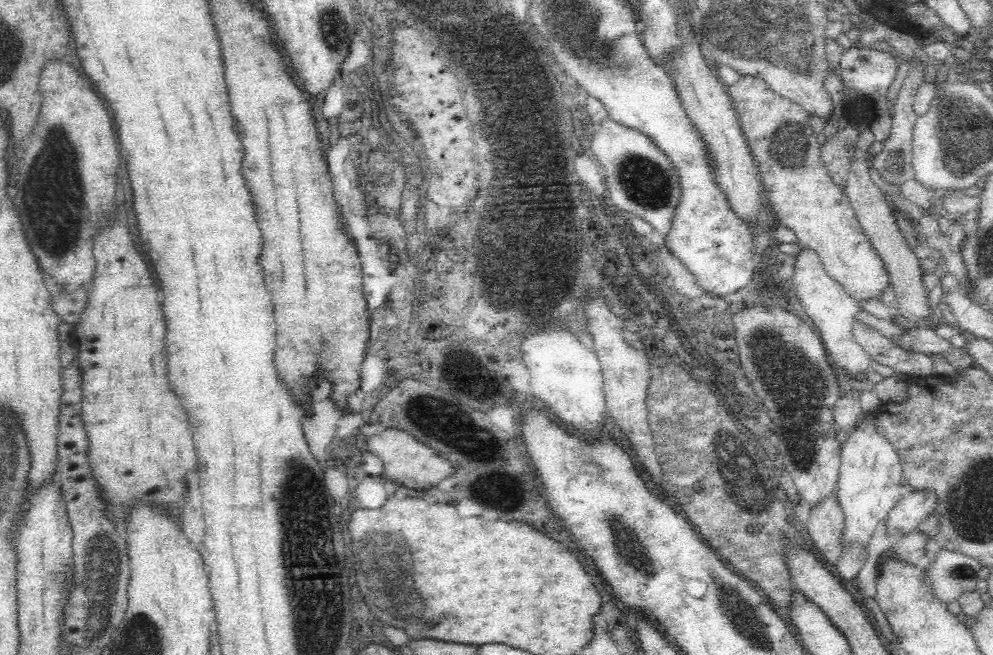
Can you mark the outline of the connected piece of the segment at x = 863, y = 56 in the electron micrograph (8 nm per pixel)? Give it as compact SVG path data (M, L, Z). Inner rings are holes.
M886 47L846 48L837 70L837 77L842 80L844 88L856 88L874 102L877 110L877 120L870 125L872 134L878 142L886 142L892 136L893 118L888 114L886 95L898 72L898 62L895 54Z

